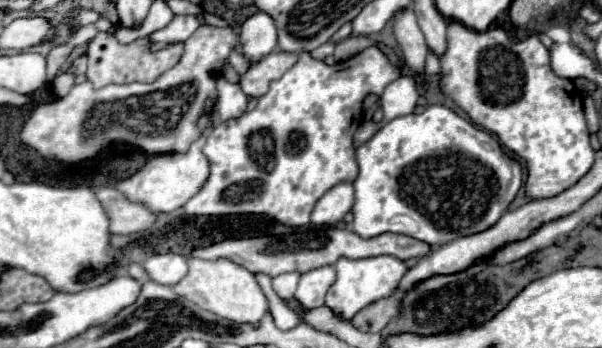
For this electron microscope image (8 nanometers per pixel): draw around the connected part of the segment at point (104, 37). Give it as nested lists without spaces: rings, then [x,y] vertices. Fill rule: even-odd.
[[[102,32],[96,38],[92,38],[90,48],[88,48],[88,70],[86,76],[88,80],[102,88],[108,84],[126,84],[126,82],[152,82],[154,78],[158,78],[158,74],[166,72],[170,66],[174,66],[178,62],[178,58],[182,56],[182,42],[178,46],[168,46],[166,50],[158,50],[158,52],[150,52],[146,50],[146,38],[140,38],[132,44],[120,44],[114,36]]]

